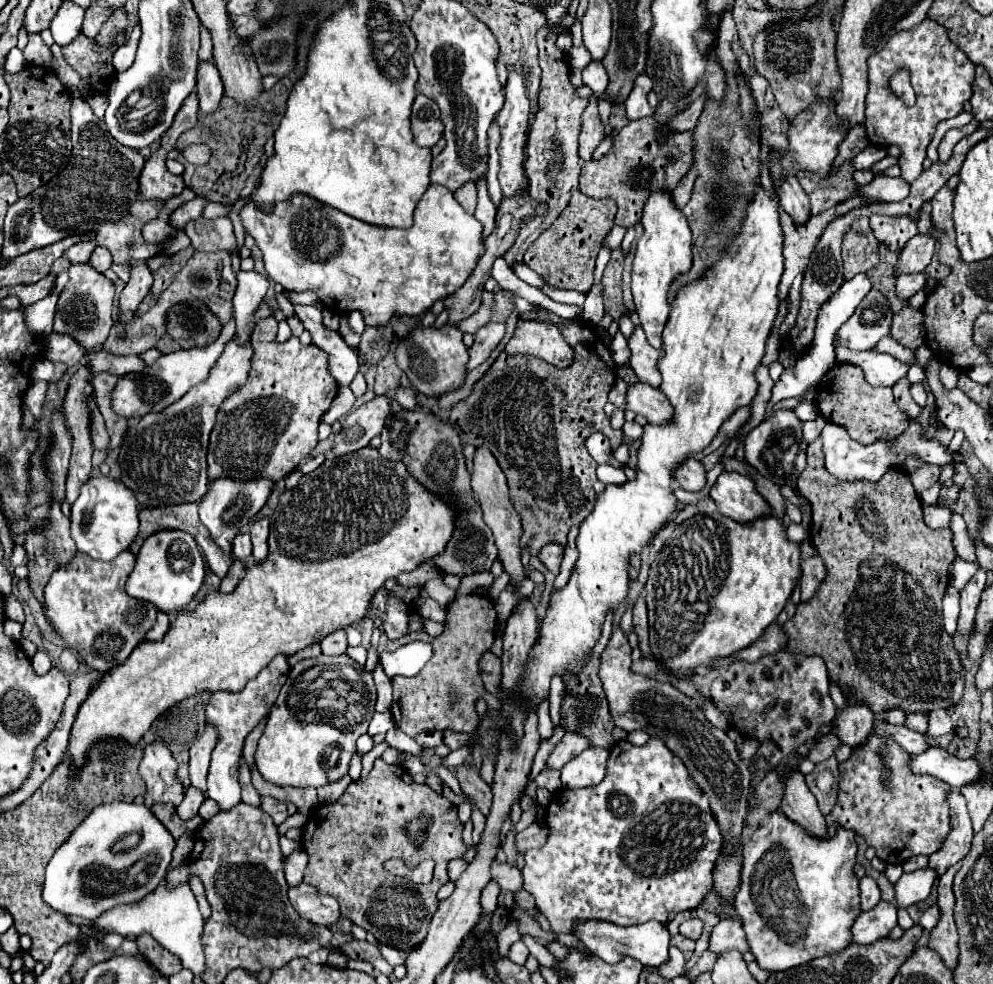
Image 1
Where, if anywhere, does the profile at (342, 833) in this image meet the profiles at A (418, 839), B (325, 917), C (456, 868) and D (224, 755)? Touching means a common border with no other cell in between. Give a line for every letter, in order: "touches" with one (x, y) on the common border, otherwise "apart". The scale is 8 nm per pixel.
A: touches (427, 830)
B: touches (324, 894)
C: touches (447, 866)
D: apart

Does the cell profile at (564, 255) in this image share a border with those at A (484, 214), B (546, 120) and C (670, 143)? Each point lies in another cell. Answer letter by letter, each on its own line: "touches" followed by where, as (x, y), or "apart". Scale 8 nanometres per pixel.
A: apart
B: touches (551, 224)
C: touches (602, 198)

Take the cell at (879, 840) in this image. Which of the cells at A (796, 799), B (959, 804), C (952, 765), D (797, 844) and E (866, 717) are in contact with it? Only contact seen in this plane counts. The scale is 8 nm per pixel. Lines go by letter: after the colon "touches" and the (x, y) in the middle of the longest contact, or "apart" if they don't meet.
A: touches (826, 824)
B: touches (950, 824)
C: touches (927, 774)
D: touches (843, 827)
E: touches (864, 743)

